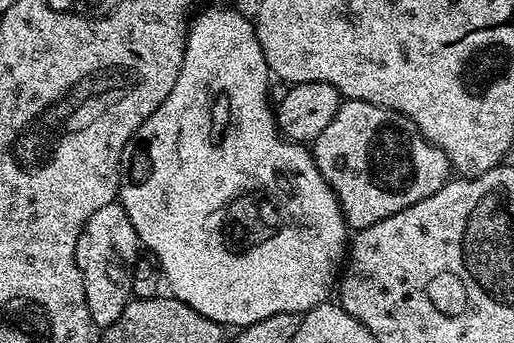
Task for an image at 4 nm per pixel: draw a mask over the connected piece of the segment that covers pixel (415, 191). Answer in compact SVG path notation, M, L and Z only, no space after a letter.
M343 100L332 123L312 142L314 162L330 186L347 226L357 231L428 199L452 173L450 160L404 115L363 101Z

